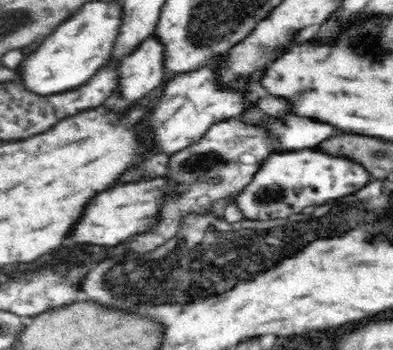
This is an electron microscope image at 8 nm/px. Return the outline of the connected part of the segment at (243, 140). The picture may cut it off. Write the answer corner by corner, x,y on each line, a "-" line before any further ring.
234,115
228,119
214,120
208,124
208,129
200,138
170,154
164,165
164,175
160,177
164,181
164,191
160,193
162,199
158,203
158,209
152,215
150,223
146,224
146,229
134,233
128,239
130,247
138,251
154,249
156,245
176,235
184,213
204,213
206,209
212,209
216,201
234,195
248,183
248,179
252,179
260,160
269,151
276,149
260,130
256,131
256,126
246,123
244,119
242,115

